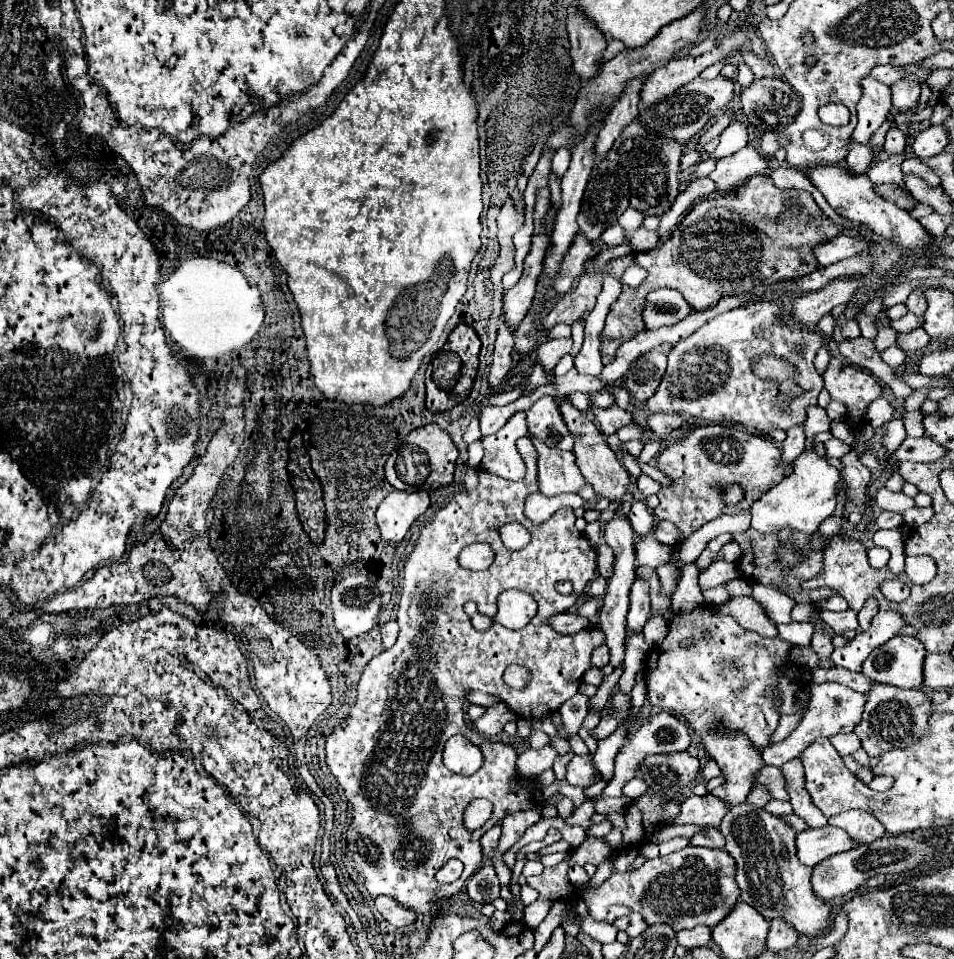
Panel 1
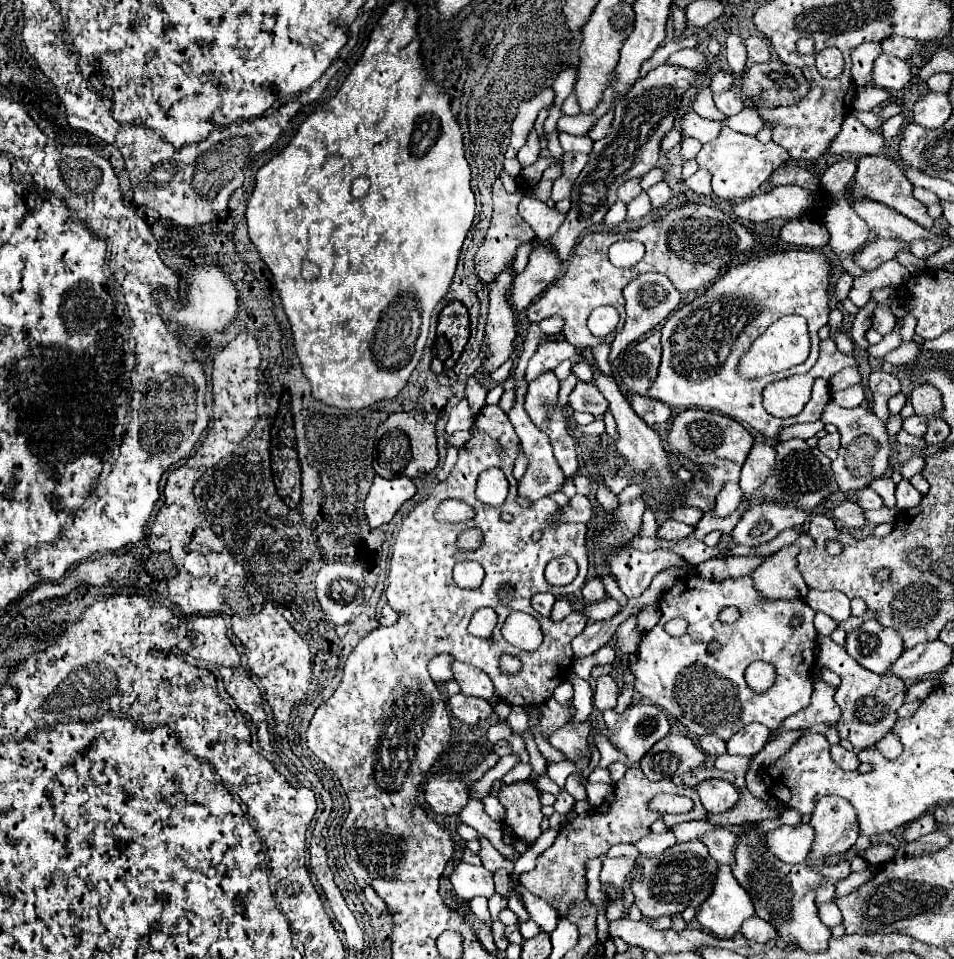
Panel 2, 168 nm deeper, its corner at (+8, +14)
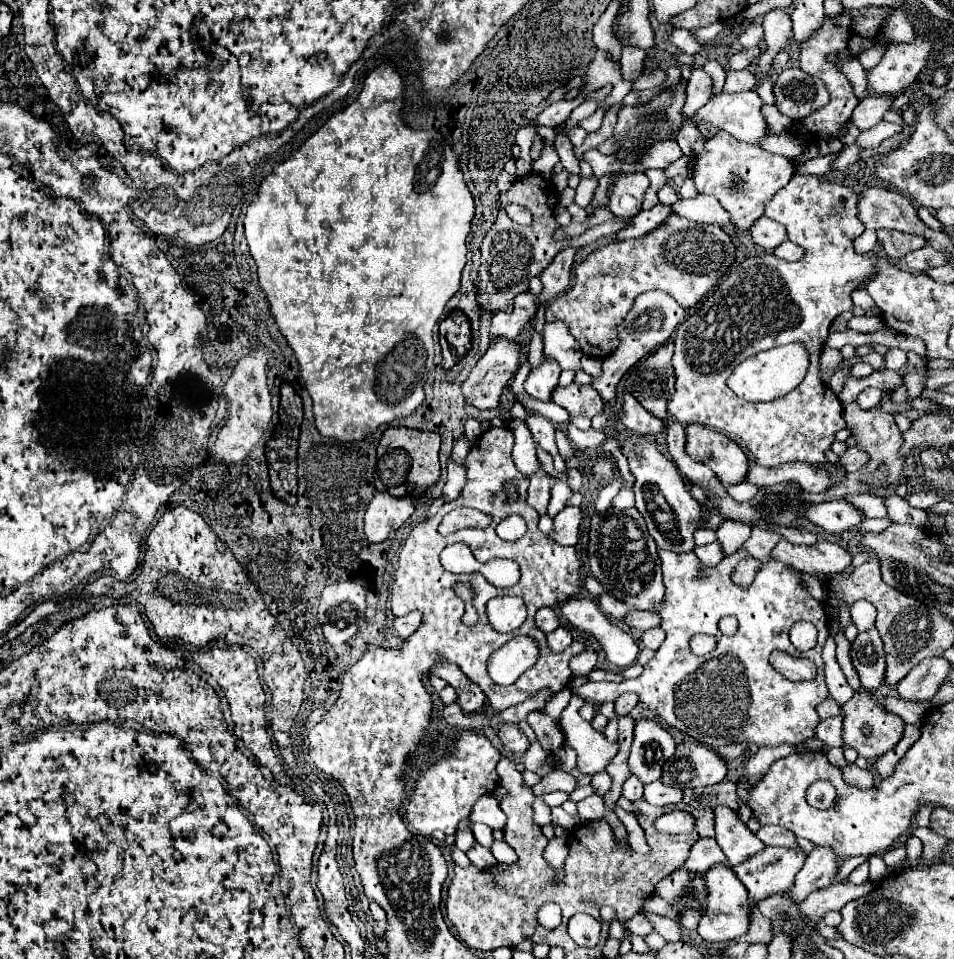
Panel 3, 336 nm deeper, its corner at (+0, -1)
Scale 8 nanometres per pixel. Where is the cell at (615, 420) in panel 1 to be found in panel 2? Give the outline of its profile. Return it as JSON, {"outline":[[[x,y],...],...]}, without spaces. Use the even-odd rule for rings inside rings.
{"outline":[[[577,382],[569,396],[569,406],[577,412],[589,412],[593,416],[599,416],[609,408],[605,396],[599,392],[599,388],[595,388],[593,382]]]}

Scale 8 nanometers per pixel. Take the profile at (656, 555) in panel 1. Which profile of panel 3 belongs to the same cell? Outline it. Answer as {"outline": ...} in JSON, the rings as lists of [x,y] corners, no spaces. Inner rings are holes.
{"outline":[[[699,529],[699,531],[695,531],[695,545],[699,547],[699,545],[707,545],[707,543],[713,543],[713,541],[717,541],[717,535],[715,535],[715,531],[713,529]]]}

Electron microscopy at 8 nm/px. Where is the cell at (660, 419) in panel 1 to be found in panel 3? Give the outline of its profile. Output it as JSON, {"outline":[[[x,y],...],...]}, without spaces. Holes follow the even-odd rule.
{"outline":[[[623,393],[623,407],[621,407],[621,423],[639,435],[657,435],[663,431],[665,423],[651,415],[647,409],[641,407],[641,403],[631,395]]]}

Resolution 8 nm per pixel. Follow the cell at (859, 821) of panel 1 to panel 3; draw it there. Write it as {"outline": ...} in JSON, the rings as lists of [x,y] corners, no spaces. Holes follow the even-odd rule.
{"outline":[[[815,847],[807,859],[801,871],[795,875],[793,887],[787,891],[787,897],[793,903],[801,903],[807,899],[807,895],[815,889],[823,889],[835,881],[835,873],[841,859],[835,859],[827,847]]]}

